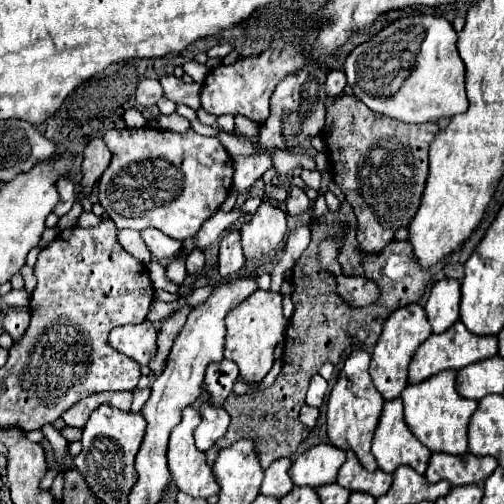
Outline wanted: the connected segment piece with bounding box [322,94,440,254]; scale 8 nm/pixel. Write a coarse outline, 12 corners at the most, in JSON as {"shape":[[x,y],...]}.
{"shape":[[328,102],[334,182],[378,254],[420,206],[436,122]]}

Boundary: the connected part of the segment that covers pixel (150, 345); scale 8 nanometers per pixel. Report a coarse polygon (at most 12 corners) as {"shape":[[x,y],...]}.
{"shape":[[148,320],[114,328],[110,346],[144,366],[156,354]]}

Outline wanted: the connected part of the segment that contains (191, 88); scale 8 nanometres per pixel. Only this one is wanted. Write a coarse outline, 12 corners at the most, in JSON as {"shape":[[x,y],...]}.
{"shape":[[176,76],[160,80],[174,104],[200,108],[200,84],[184,84]]}

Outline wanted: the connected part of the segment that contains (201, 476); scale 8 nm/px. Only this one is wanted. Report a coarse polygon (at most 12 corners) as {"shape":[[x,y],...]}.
{"shape":[[182,410],[170,432],[172,482],[190,496],[218,494],[206,456],[194,446],[198,410]]}

